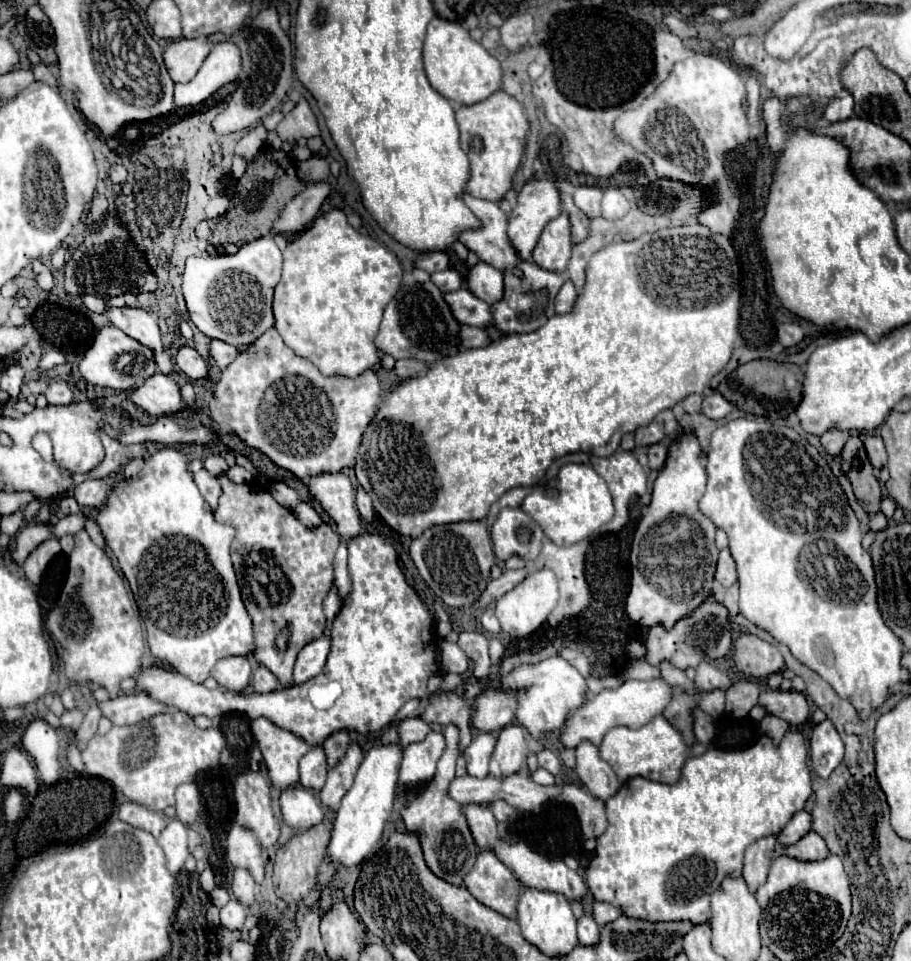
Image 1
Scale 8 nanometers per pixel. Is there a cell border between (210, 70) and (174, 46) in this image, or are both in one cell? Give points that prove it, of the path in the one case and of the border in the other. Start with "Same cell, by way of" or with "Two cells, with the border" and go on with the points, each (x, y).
Two cells, with the border (174, 84), (188, 83), (193, 79), (201, 68), (203, 61), (205, 61), (206, 56), (212, 51), (213, 43)

